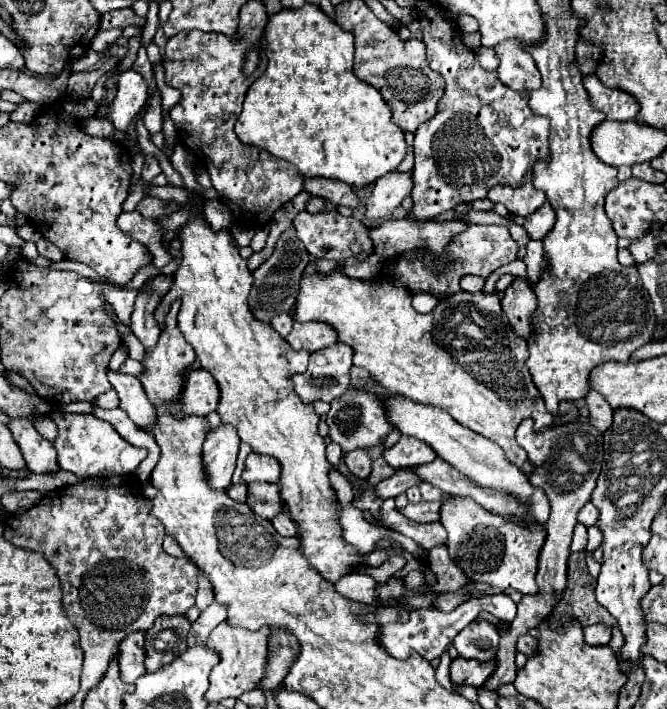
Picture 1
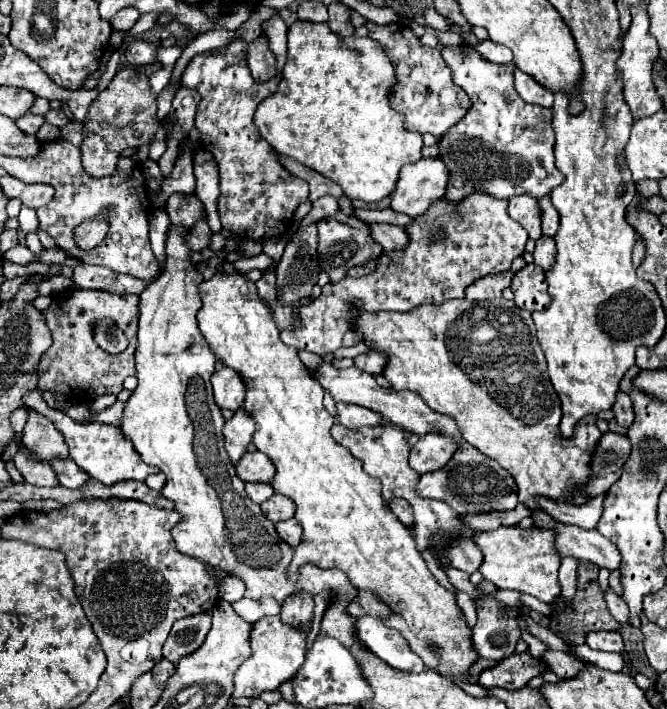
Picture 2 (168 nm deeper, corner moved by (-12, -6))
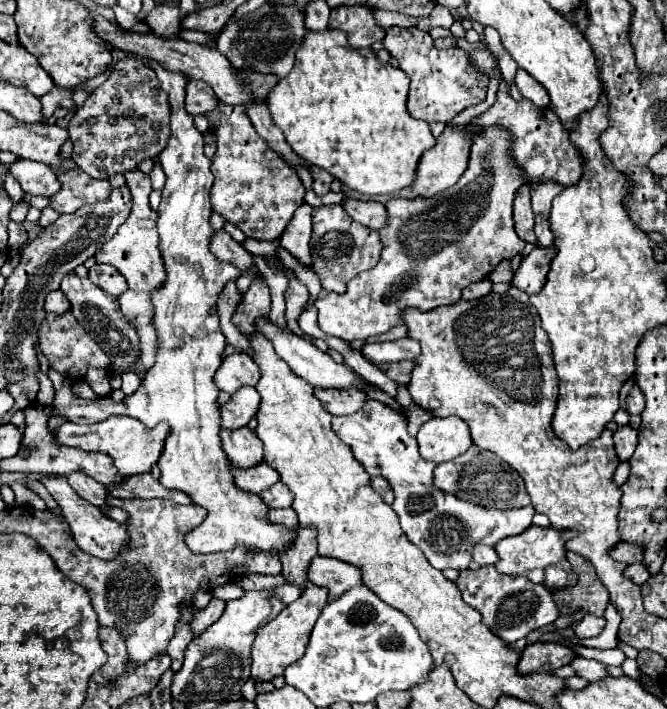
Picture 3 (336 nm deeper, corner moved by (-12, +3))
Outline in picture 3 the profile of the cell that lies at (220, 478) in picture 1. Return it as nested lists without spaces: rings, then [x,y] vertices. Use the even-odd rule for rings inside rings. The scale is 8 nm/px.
[[[254,387],[238,389],[226,405],[220,407],[220,425],[222,429],[238,429],[248,425],[248,421],[256,415],[260,405],[260,395]]]

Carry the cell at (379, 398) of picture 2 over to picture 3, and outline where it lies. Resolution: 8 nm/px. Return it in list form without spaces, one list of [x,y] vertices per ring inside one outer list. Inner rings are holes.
[[[256,319],[254,325],[256,325],[256,329],[258,329],[266,339],[272,341],[276,355],[278,355],[280,359],[284,359],[284,361],[290,365],[292,373],[296,373],[298,377],[306,379],[310,385],[314,385],[314,387],[334,387],[334,389],[346,389],[348,385],[352,385],[352,387],[362,389],[362,387],[358,385],[358,381],[356,381],[358,375],[356,375],[350,367],[334,363],[328,353],[322,353],[318,347],[314,347],[310,341],[306,341],[306,339],[294,335],[290,329],[278,327],[276,323],[272,323],[272,321],[268,321],[268,319]]]

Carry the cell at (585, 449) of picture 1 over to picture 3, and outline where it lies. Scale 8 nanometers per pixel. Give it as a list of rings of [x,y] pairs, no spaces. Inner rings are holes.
[[[630,425],[620,427],[614,433],[614,445],[616,445],[616,453],[618,453],[620,461],[628,461],[638,445],[638,431],[632,429]]]

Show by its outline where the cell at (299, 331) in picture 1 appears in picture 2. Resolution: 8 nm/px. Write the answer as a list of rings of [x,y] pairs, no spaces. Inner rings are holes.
[[[482,192],[470,194],[460,204],[448,204],[440,198],[426,214],[418,216],[414,224],[408,226],[408,234],[408,246],[382,254],[372,274],[322,286],[322,294],[296,312],[300,316],[300,328],[282,332],[284,342],[296,350],[308,350],[318,356],[332,354],[340,346],[356,346],[362,338],[350,328],[352,312],[348,304],[356,304],[370,312],[408,312],[420,304],[442,304],[452,298],[464,298],[464,290],[476,278],[510,270],[512,260],[524,254],[524,244],[528,240],[526,230],[508,216],[506,200],[496,200]]]

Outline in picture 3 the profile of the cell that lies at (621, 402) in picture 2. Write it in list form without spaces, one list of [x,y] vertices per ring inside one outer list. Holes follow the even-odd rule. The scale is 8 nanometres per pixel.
[[[634,385],[632,389],[630,389],[630,393],[628,393],[628,399],[626,399],[626,411],[630,413],[630,415],[634,415],[634,413],[642,413],[642,409],[644,409],[644,395],[642,395],[642,391],[640,391],[640,387],[638,385]]]

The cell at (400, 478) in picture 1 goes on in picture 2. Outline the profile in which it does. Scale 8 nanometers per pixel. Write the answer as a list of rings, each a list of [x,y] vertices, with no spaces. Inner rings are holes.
[[[464,446],[464,450],[458,450],[444,468],[422,474],[416,490],[424,498],[436,498],[446,502],[460,514],[512,510],[518,504],[518,490],[514,478],[492,458],[480,454],[474,446]]]

